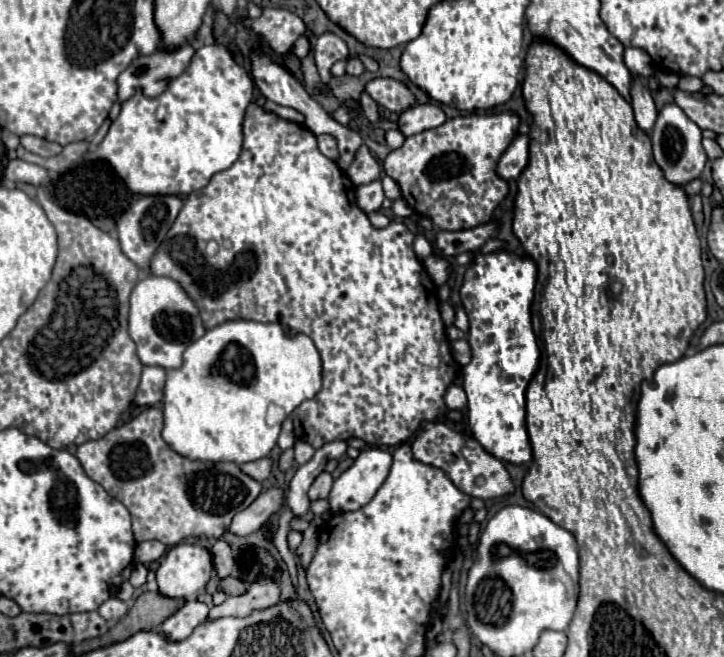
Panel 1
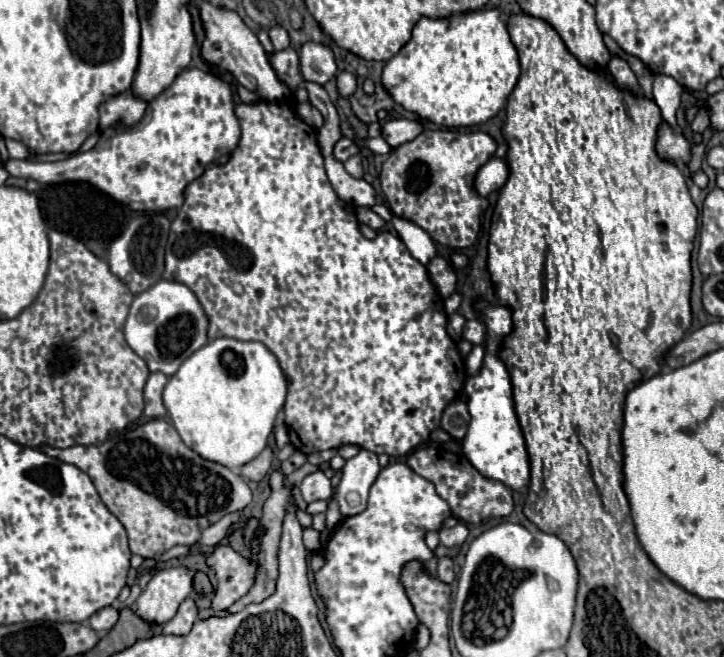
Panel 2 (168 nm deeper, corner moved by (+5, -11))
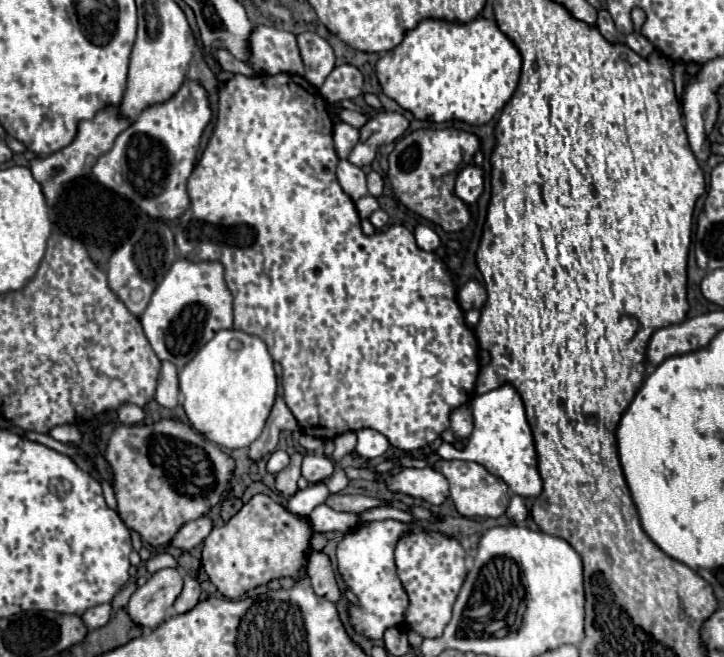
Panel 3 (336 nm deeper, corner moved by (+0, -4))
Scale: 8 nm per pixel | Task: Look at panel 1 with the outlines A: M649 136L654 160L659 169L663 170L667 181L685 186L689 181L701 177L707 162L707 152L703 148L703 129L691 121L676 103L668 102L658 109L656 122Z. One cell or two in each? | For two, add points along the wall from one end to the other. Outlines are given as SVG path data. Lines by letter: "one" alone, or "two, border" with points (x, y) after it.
A: one

